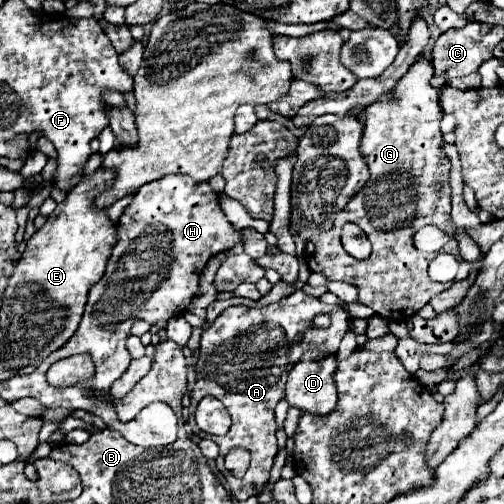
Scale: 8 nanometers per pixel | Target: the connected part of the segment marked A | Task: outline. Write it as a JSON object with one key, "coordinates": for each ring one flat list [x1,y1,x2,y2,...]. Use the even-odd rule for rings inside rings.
{"coordinates":[[296,289,292,295,284,297,278,303,272,303,264,309,248,309,244,305,228,307,224,309,216,321,202,333,200,339,200,361,196,363,196,385,192,391,192,409,196,403,206,397,214,395,222,399,226,393,230,393,230,417,232,427,224,437,212,437,212,441,218,443,220,455,216,457,218,471,226,477,230,493,236,501,244,501,252,495,258,495,264,485,268,483,272,461,278,453,276,447,276,421,274,421,274,407,284,397,284,383,288,377,288,371,298,361,298,357,304,351,322,351,322,353,334,353,338,351,338,345,348,331,350,317,348,311,342,307,330,307,324,305,318,297,312,297,304,293,302,289],[320,313,326,313,330,317,330,327,314,327,312,319],[282,331,286,341,282,341],[302,335,300,341,296,337],[284,345,282,353,282,365,258,365,250,367,250,353,264,353,272,351,276,361,276,349],[244,447,250,451,250,467,242,479,236,479,226,467,224,457,230,449]]}

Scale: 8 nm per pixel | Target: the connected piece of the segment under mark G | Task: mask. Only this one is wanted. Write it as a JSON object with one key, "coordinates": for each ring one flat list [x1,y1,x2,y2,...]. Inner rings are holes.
{"coordinates":[[418,57,392,91,364,109,360,149,370,169,370,181,348,201,346,209,338,211,334,229,316,233,306,241,304,259,310,271,322,273,330,281,352,283,358,289,358,303,364,303,380,317,394,321,406,321,436,293,450,287,450,283,434,283,426,275,434,253,420,253,412,243,414,233,424,225,438,225,444,233,456,233,450,219,450,159,442,149,440,131,444,111,440,107,438,91,430,85,432,77,432,63],[346,221,360,225,370,237,372,253,368,259,354,259,344,251,340,227]]}

